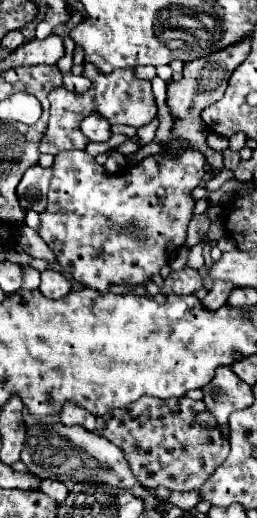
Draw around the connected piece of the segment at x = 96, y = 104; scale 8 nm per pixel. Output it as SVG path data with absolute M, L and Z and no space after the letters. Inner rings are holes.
M84 64L84 76L90 78L92 86L84 94L74 94L68 92L66 88L56 88L48 94L50 98L50 122L48 130L42 138L40 152L48 154L58 154L62 150L84 150L88 144L88 138L80 132L80 122L90 114L90 112L100 112L104 118L108 118L110 124L130 124L134 128L140 128L148 124L156 116L156 104L154 104L154 94L150 88L150 82L138 80L132 74L132 68L124 70L114 70L112 74L100 74L96 66Z

